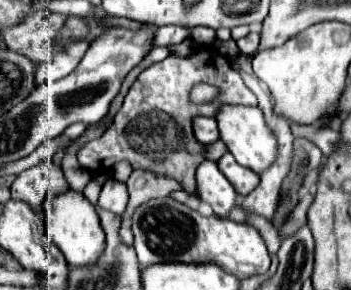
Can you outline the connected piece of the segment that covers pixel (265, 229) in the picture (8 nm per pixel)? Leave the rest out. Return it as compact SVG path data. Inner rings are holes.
M249 216L247 220L249 220L249 224L253 224L253 226L259 230L259 234L263 236L263 240L265 240L265 246L267 246L269 254L271 254L271 256L275 256L275 254L277 254L277 250L279 250L279 244L281 244L279 232L271 226L271 222L269 222L269 220L265 220L265 218L261 218L261 216Z

